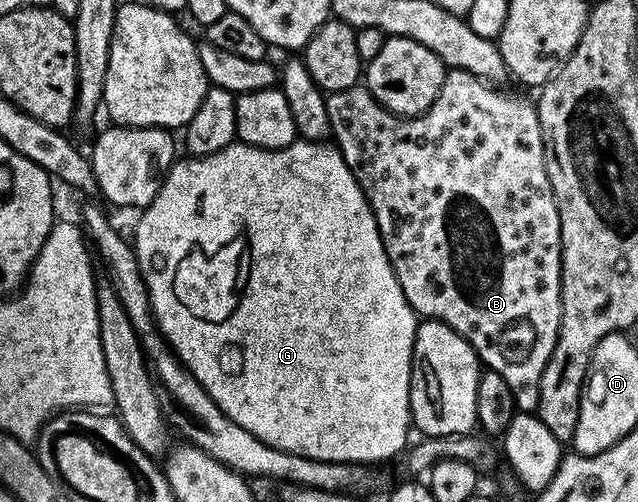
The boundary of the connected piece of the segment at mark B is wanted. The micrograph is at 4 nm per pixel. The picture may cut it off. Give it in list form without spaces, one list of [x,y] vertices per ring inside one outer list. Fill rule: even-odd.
[[[447,69],[437,100],[415,117],[390,113],[384,105],[377,103],[375,96],[362,84],[326,94],[327,110],[331,137],[347,166],[357,174],[359,185],[371,204],[383,246],[389,255],[389,263],[397,275],[397,283],[401,283],[401,291],[405,291],[405,299],[409,299],[420,318],[443,321],[453,327],[453,331],[460,333],[474,347],[480,362],[487,369],[497,371],[497,375],[501,375],[501,379],[511,385],[516,410],[535,413],[539,407],[541,371],[545,371],[545,363],[549,363],[549,355],[553,355],[553,343],[557,343],[557,331],[561,323],[561,219],[547,174],[538,108],[532,102],[530,105],[499,89],[502,88],[492,87],[464,69]]]

